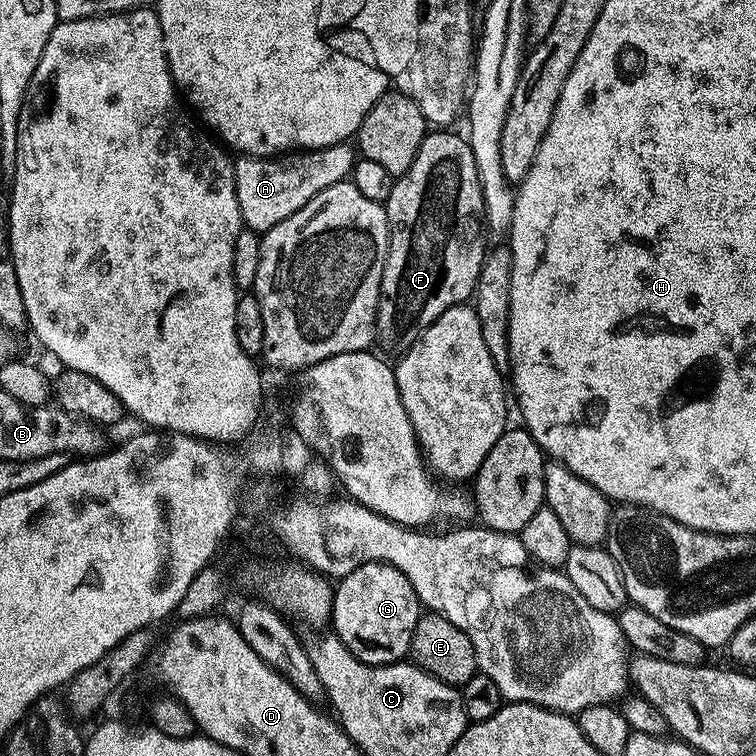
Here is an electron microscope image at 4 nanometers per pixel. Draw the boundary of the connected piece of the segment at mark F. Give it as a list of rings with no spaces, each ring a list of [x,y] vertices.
[[[432,130],[424,137],[422,146],[418,146],[418,154],[414,158],[414,162],[410,166],[410,170],[406,170],[406,174],[402,174],[393,183],[392,193],[386,201],[388,210],[388,253],[386,254],[386,266],[382,270],[382,282],[380,283],[380,301],[376,307],[376,333],[374,335],[375,343],[380,344],[379,351],[387,354],[392,358],[403,356],[406,350],[410,350],[410,346],[422,334],[422,330],[426,330],[426,326],[430,326],[430,322],[434,322],[434,318],[438,318],[438,314],[446,314],[446,310],[450,310],[450,306],[455,304],[463,304],[473,299],[476,283],[478,282],[478,274],[482,270],[482,262],[486,255],[486,243],[480,237],[480,224],[476,221],[476,215],[481,215],[484,200],[483,191],[480,189],[480,180],[478,167],[475,165],[474,154],[471,152],[471,146],[463,135],[455,136],[454,133],[448,132],[452,130]]]

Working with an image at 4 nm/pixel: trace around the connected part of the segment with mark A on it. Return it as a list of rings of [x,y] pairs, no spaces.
[[[348,142],[325,148],[296,150],[275,158],[241,155],[235,161],[234,170],[234,190],[241,225],[257,234],[268,232],[278,226],[278,222],[290,218],[290,214],[302,210],[314,194],[322,194],[322,190],[330,186],[345,183],[351,177],[357,159],[357,149]]]

